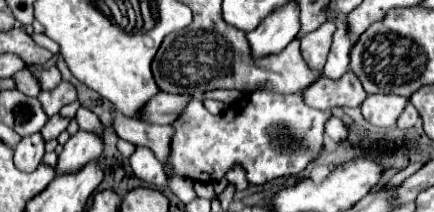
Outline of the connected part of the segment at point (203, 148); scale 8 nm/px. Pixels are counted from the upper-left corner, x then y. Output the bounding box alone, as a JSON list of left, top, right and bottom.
[170,90,330,186]

